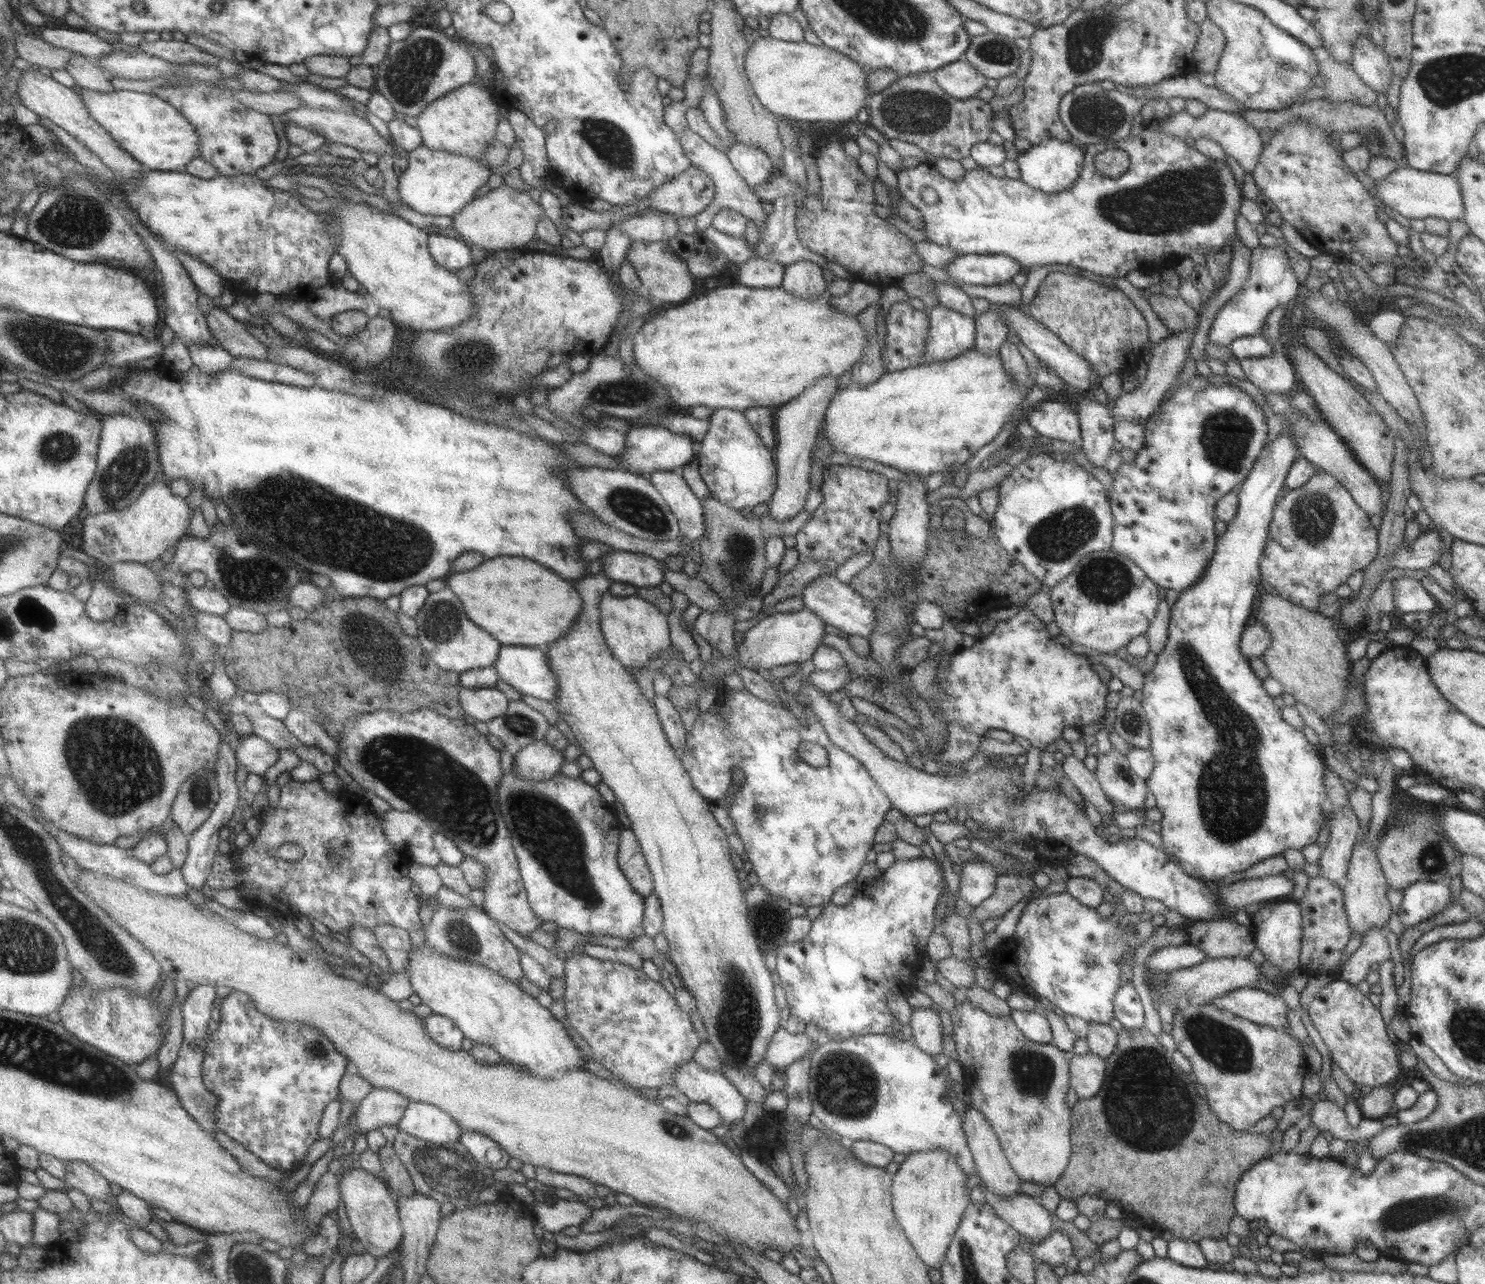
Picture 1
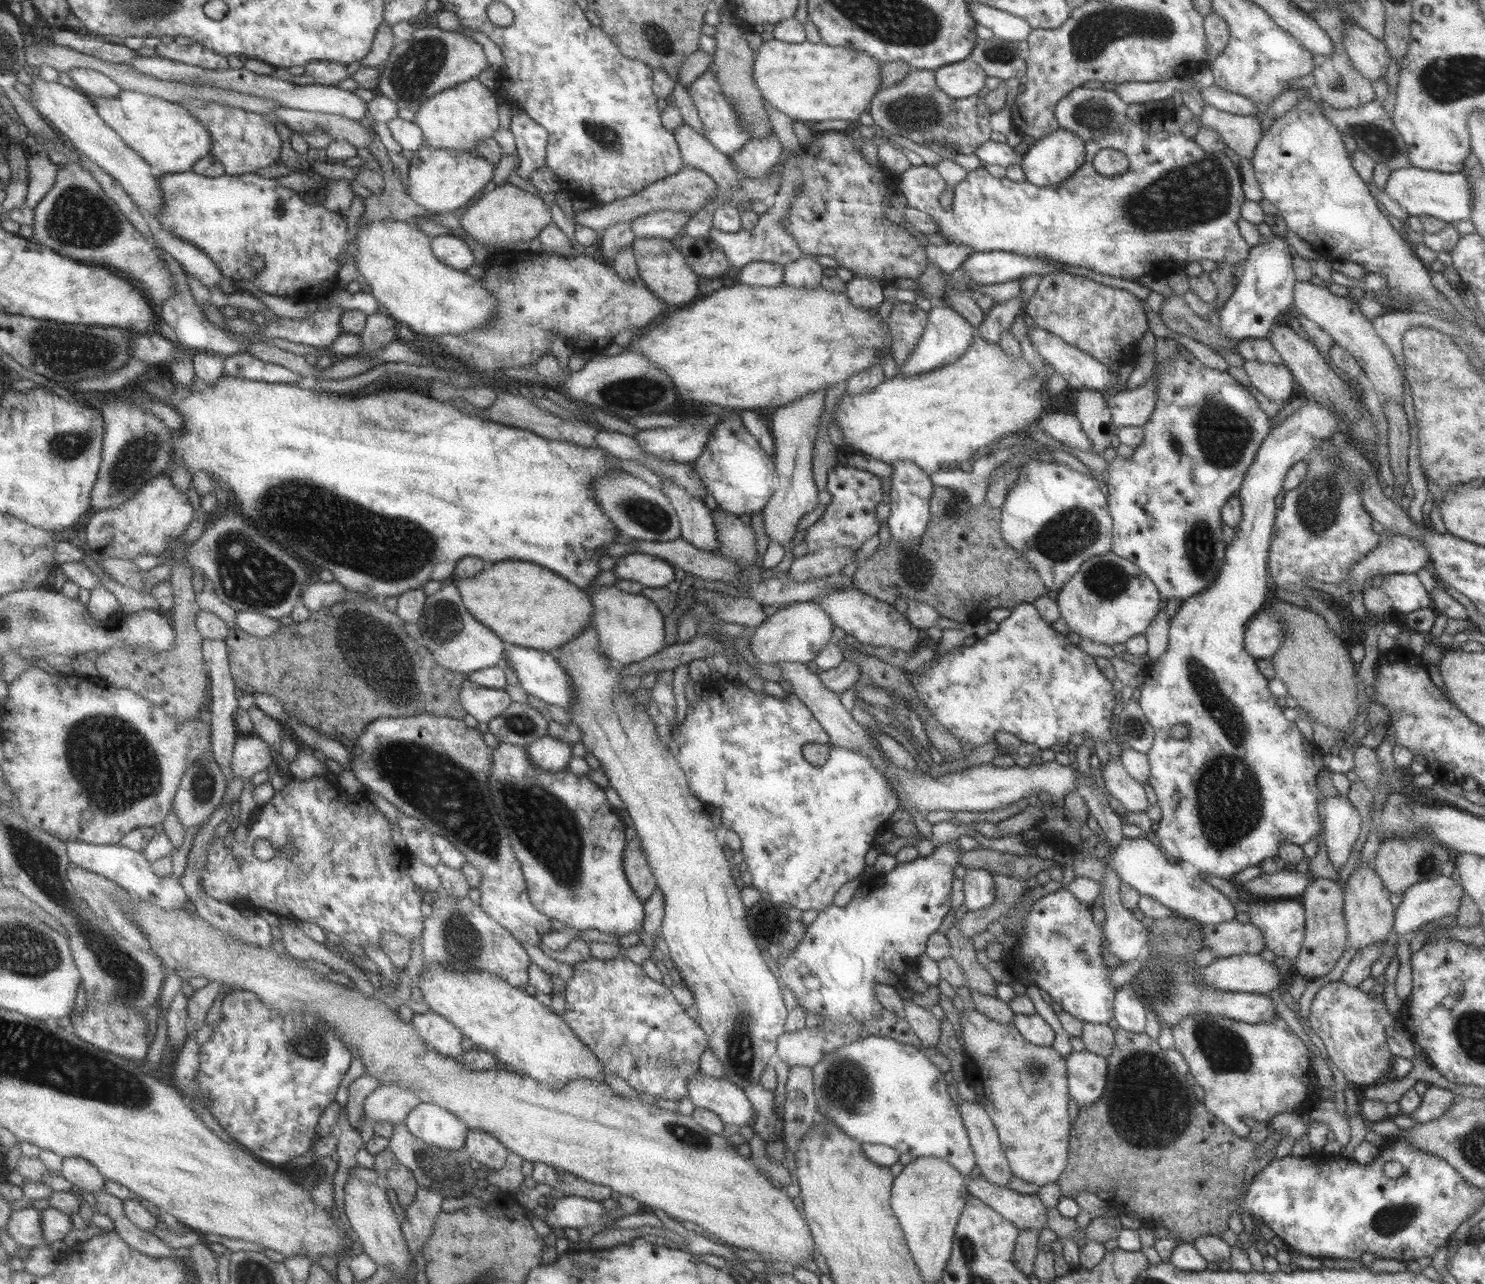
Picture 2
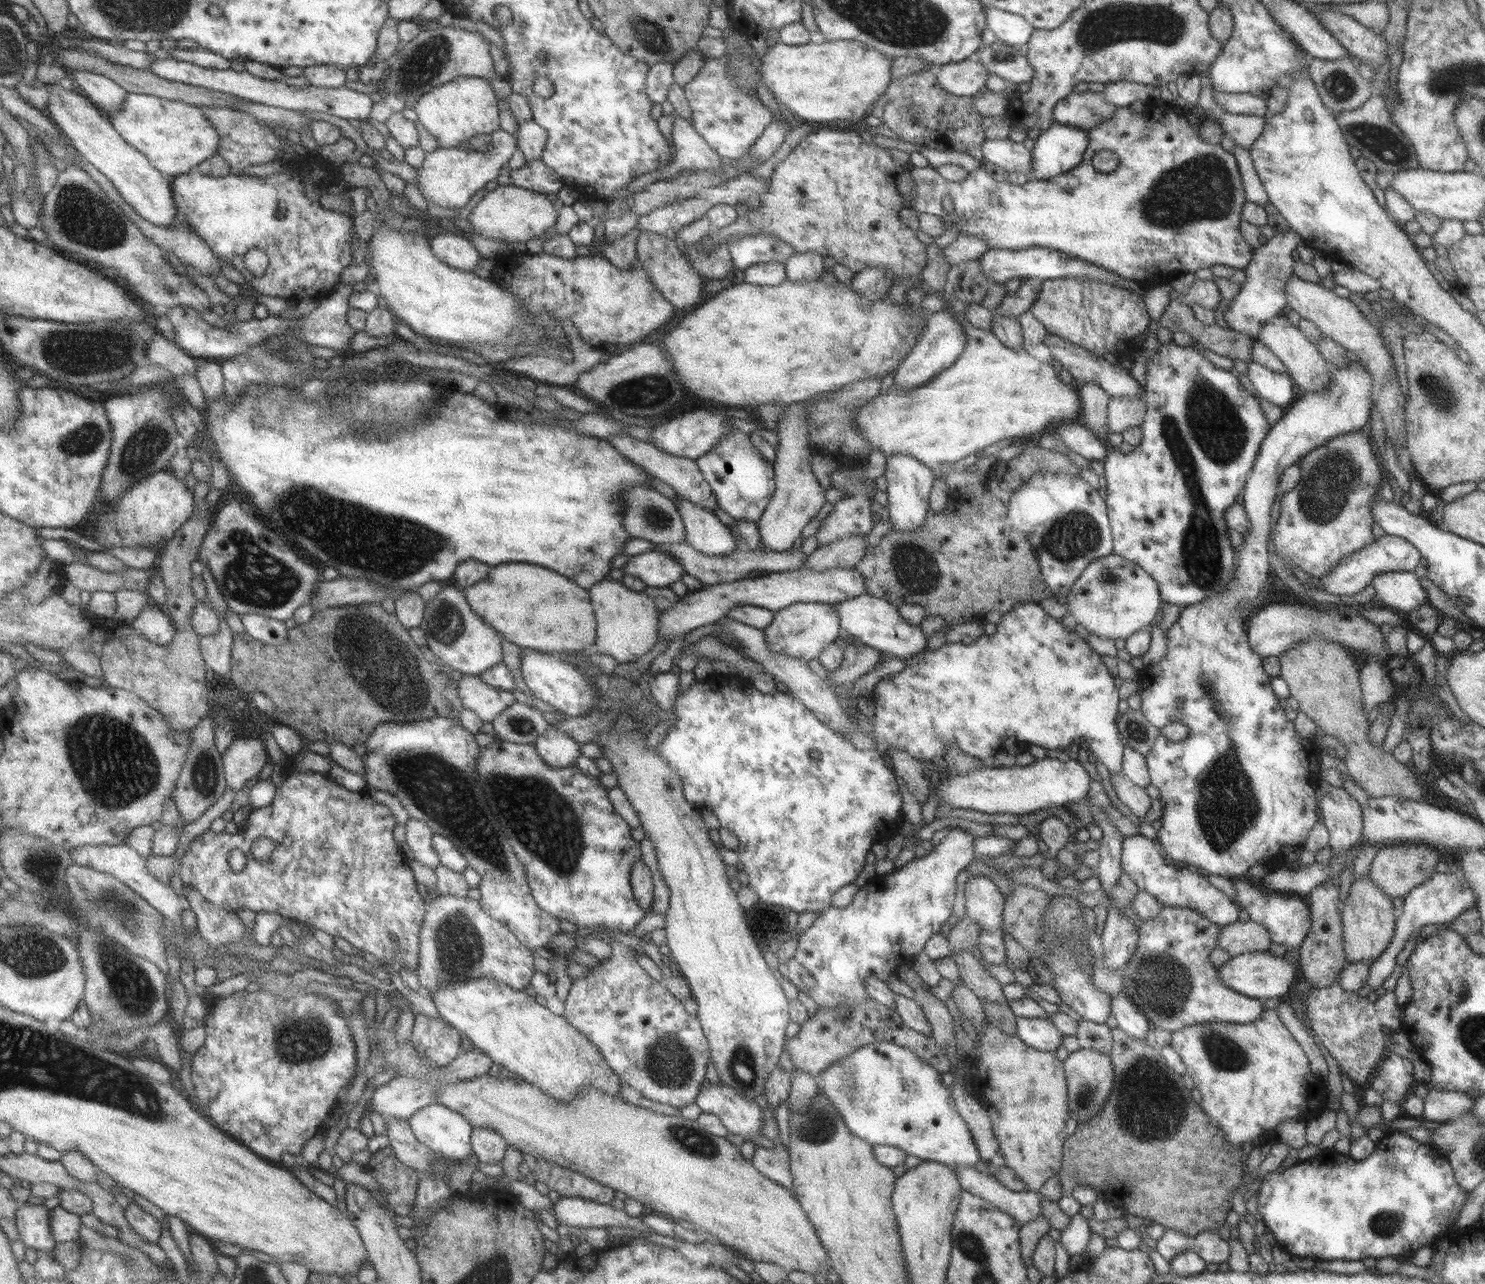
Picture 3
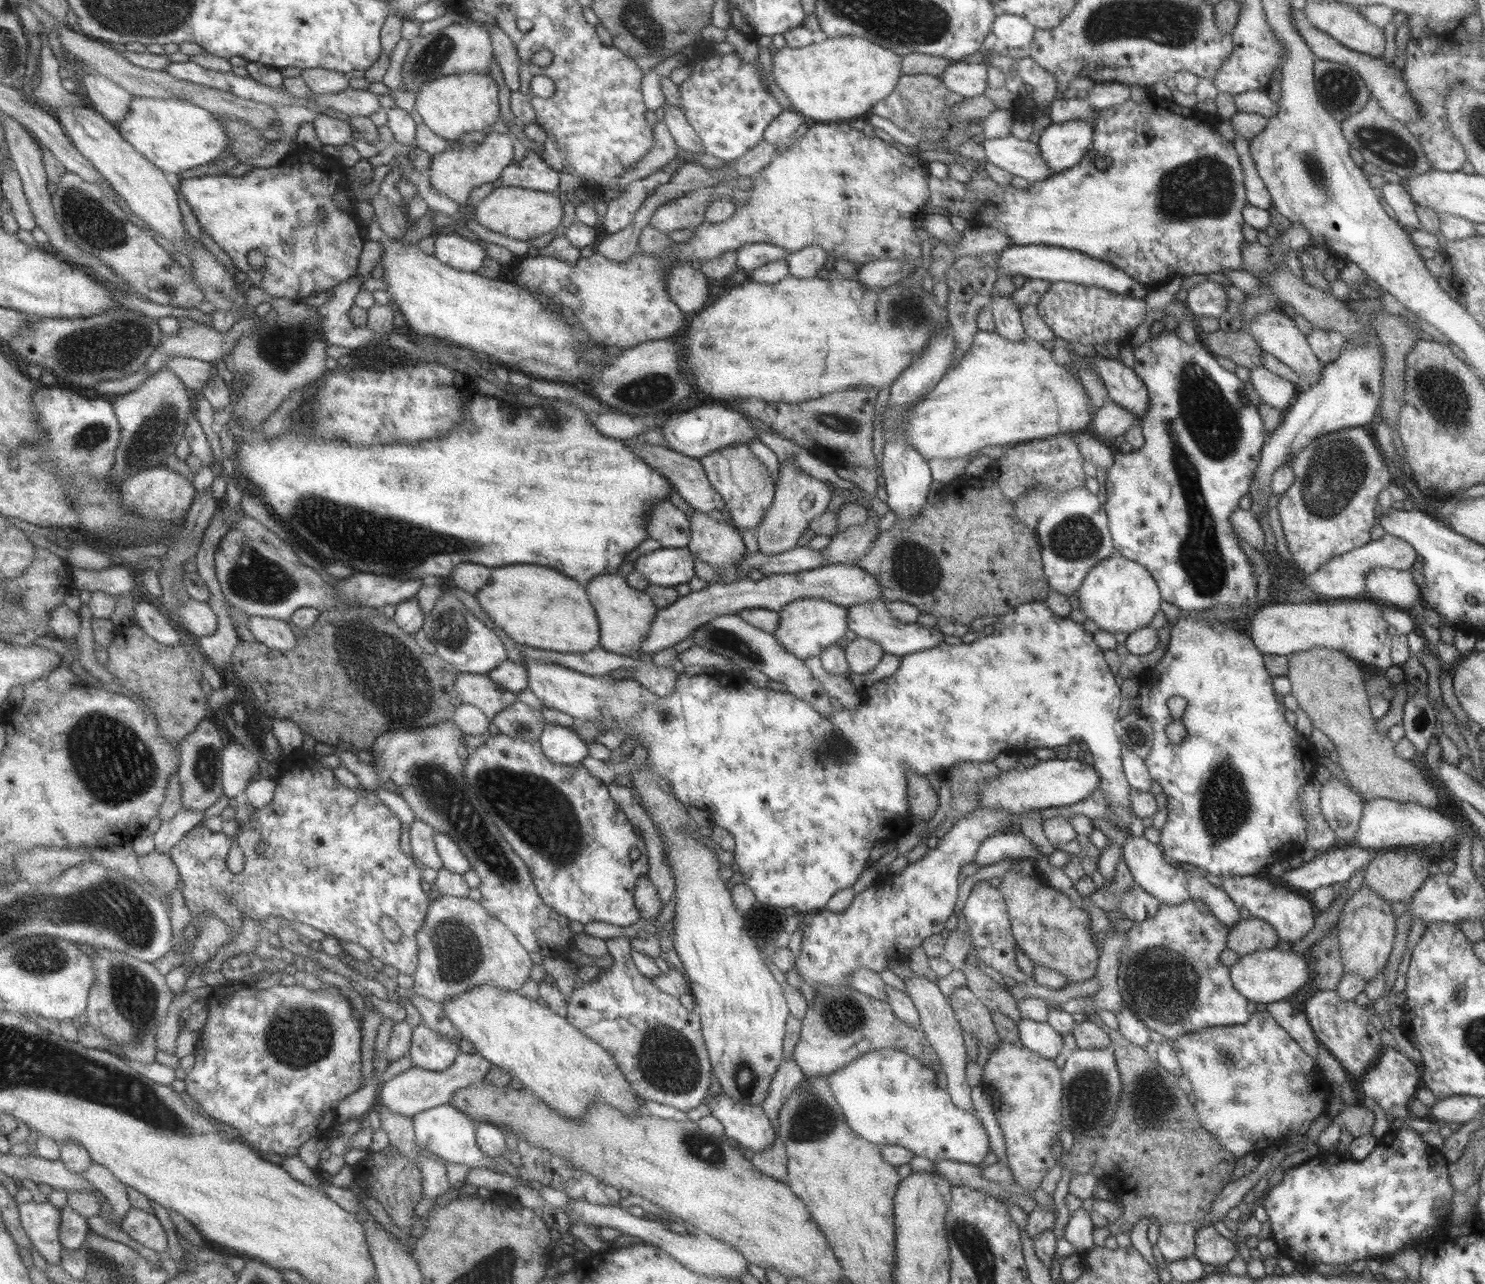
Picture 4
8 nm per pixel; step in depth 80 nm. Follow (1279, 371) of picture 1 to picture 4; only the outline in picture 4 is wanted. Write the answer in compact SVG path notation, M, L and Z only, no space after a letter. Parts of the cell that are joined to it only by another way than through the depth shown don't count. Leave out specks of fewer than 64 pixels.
M1262 366L1249 370L1248 381L1257 391L1261 402L1280 411L1286 410L1295 399L1295 384L1272 374Z

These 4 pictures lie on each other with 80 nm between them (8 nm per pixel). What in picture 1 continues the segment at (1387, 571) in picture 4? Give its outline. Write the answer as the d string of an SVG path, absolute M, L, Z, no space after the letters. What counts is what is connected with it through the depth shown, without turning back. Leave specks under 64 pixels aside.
M1407 576L1393 580L1391 594L1393 594L1394 607L1402 614L1413 612L1433 613L1439 609L1439 605L1423 589L1420 581Z

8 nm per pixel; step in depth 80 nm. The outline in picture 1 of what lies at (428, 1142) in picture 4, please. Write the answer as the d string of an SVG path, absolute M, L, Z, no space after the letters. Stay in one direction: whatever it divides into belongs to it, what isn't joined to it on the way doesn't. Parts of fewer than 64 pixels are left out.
M411 1101L407 1108L398 1124L400 1131L442 1145L460 1140L464 1129L444 1109L417 1101Z

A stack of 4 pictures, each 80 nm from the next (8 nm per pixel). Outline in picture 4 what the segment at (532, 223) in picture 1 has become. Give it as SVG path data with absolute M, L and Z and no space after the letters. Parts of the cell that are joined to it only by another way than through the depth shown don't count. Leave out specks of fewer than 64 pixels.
M499 186L475 208L473 216L479 224L497 234L527 241L546 235L561 224L563 214L556 192L537 192L527 188Z

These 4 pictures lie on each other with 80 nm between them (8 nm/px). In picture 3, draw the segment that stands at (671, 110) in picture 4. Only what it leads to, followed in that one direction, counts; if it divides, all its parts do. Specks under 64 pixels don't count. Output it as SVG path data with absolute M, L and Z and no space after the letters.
M673 116L671 123L672 144L674 152L671 163L663 169L657 170L652 175L641 175L630 183L632 193L639 191L646 184L651 184L657 179L676 177L681 170L711 171L719 175L722 163L720 157L711 150L712 148L692 128L692 124L679 117Z

